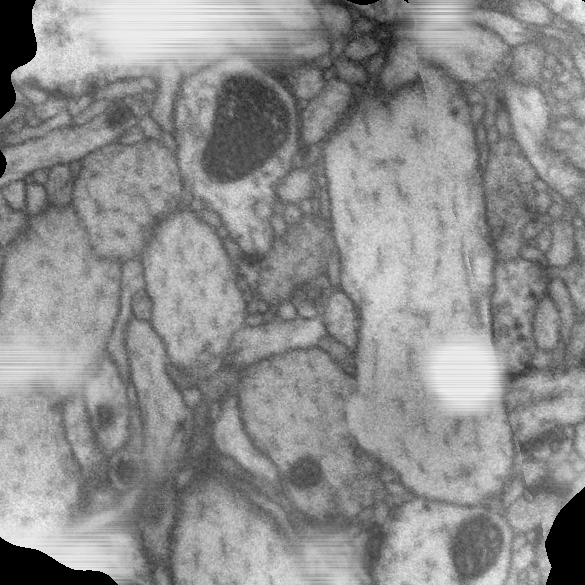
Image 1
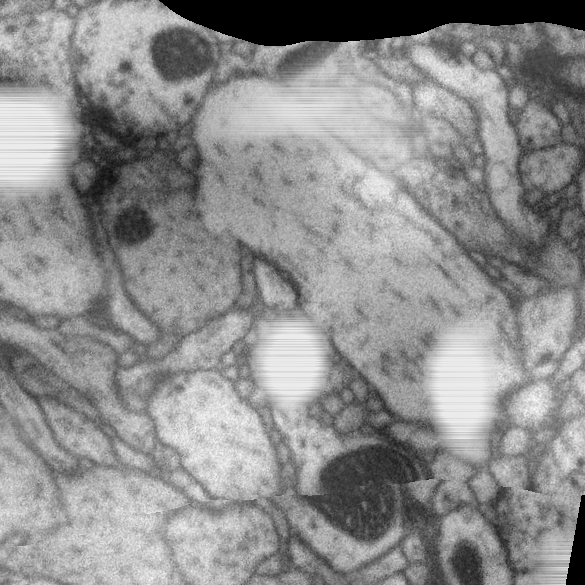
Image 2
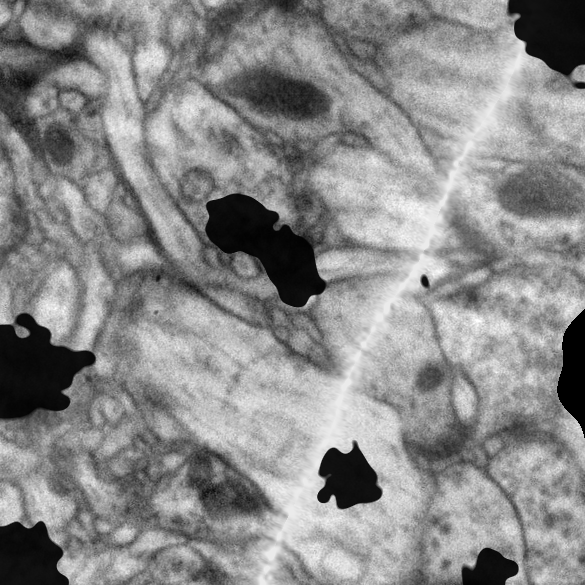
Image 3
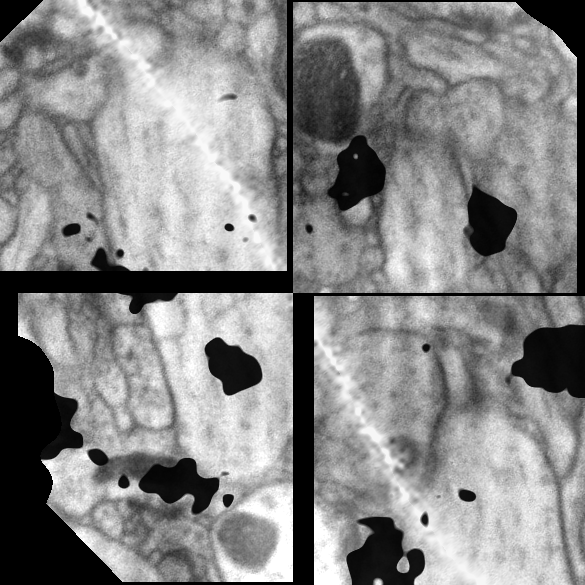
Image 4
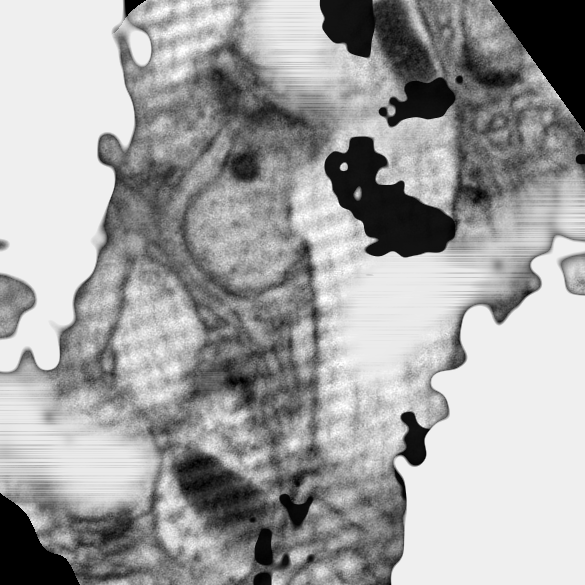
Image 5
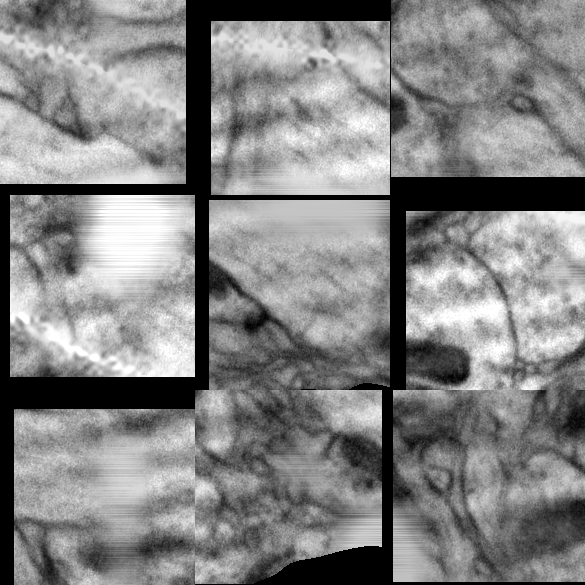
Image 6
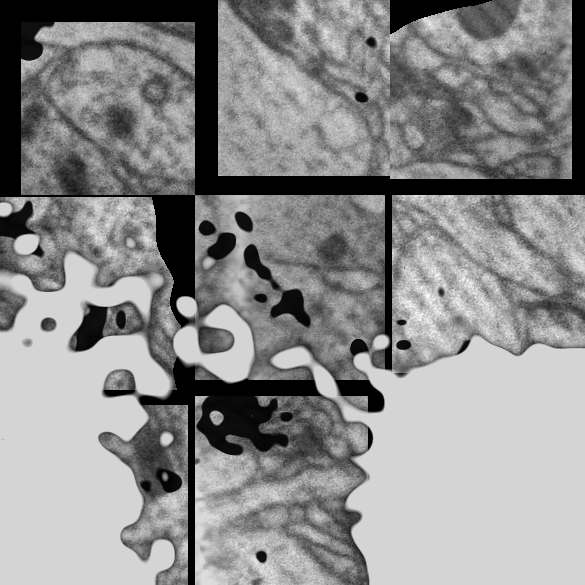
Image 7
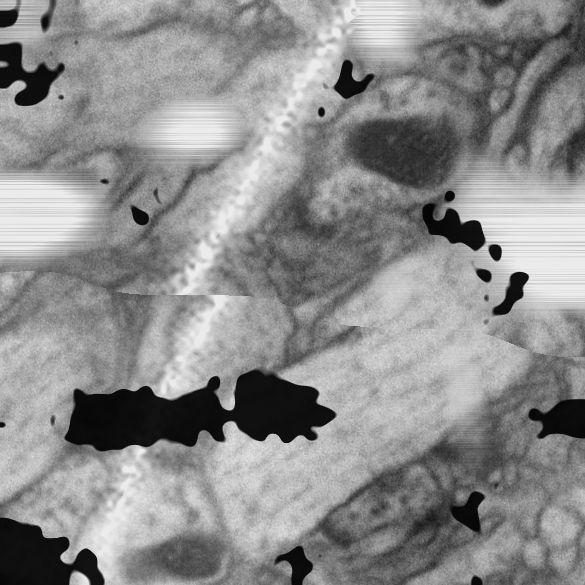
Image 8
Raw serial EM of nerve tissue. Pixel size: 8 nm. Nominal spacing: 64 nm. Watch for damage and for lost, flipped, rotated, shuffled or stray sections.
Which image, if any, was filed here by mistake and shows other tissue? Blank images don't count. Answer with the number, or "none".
none

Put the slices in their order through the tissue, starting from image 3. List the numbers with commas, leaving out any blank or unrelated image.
3, 7, 6, 5, 8, 1, 2, 4

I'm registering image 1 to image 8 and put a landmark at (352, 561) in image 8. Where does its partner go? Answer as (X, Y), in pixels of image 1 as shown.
(551, 370)

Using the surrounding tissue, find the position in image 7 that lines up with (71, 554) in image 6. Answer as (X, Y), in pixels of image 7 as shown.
(545, 330)

